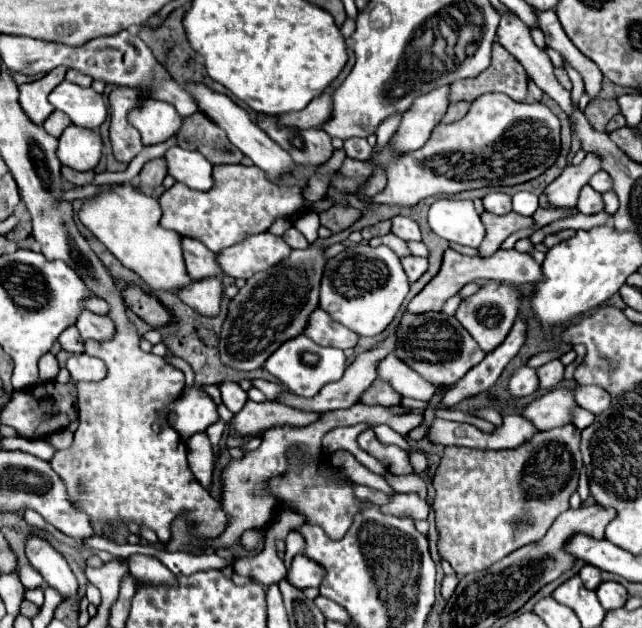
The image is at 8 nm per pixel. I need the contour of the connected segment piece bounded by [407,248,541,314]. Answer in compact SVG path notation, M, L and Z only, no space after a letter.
M447 248L443 252L443 264L439 268L439 272L431 278L431 282L409 302L407 310L413 314L423 314L423 312L439 312L445 304L447 298L455 296L465 284L469 282L479 282L479 280L497 280L497 282L507 282L507 284L515 284L515 282L531 282L535 284L537 280L541 280L541 266L531 258L531 254L521 254L517 250L497 250L493 256L489 258L471 258L471 256L463 256L451 248Z

